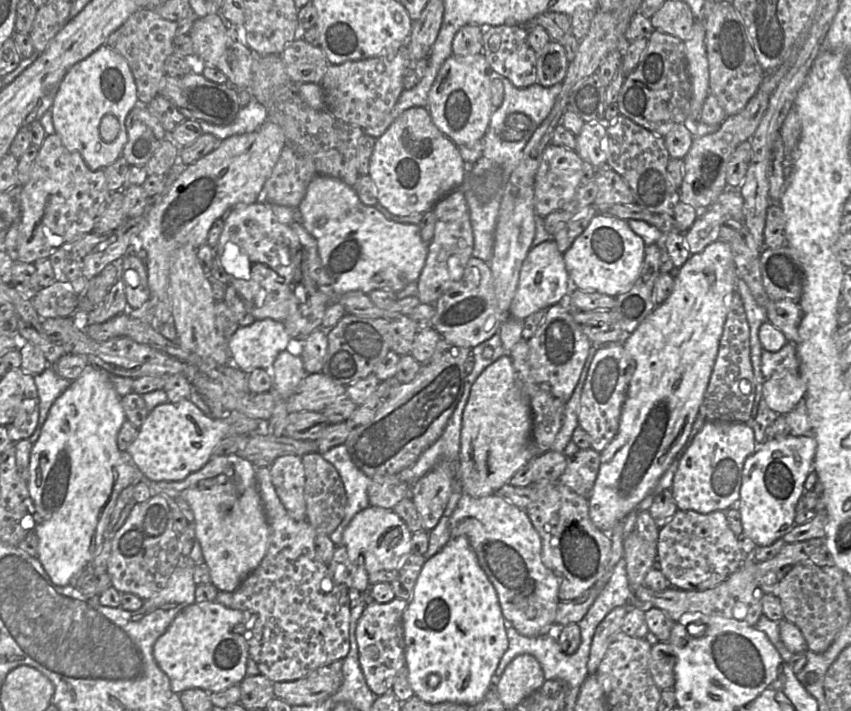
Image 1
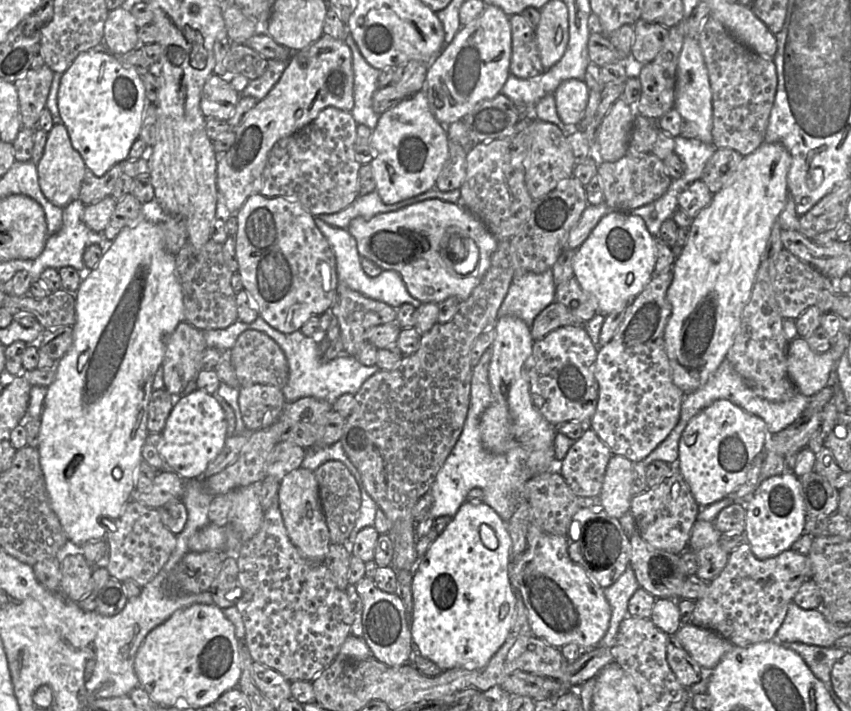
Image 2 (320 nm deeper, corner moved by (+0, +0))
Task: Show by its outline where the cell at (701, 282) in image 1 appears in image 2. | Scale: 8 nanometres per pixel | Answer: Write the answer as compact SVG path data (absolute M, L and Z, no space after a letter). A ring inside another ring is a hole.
M768 142L762 143L754 152L743 156L743 159L739 163L736 172L730 177L730 179L726 182L721 190L712 195L711 202L705 208L700 210L693 218L687 242L682 249L681 255L676 258L673 265L673 280L666 294L666 298L671 306L671 315L664 330L665 351L671 367L672 380L673 383L684 393L690 393L702 387L707 382L709 377L716 371L722 361L726 358L726 354L733 344L734 337L740 326L743 309L748 303L752 294L756 273L760 266L762 256L765 252L772 226L778 219L787 201L787 173L791 163L791 154L782 144Z

